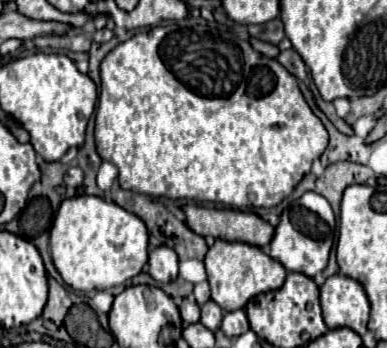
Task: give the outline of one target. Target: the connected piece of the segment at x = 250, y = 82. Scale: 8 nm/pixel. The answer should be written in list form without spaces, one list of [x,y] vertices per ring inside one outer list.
[[[153,26],[149,32],[141,32],[131,36],[127,42],[113,48],[105,60],[101,62],[101,92],[99,104],[95,112],[95,144],[101,160],[107,160],[119,170],[119,184],[125,190],[133,190],[139,194],[149,194],[157,198],[169,200],[199,200],[199,202],[219,202],[231,208],[271,208],[277,206],[283,198],[287,198],[293,188],[301,182],[305,174],[309,174],[315,158],[323,154],[327,148],[329,136],[321,124],[321,120],[307,106],[297,78],[289,74],[275,58],[267,58],[251,48],[247,40],[233,36],[225,26]]]

